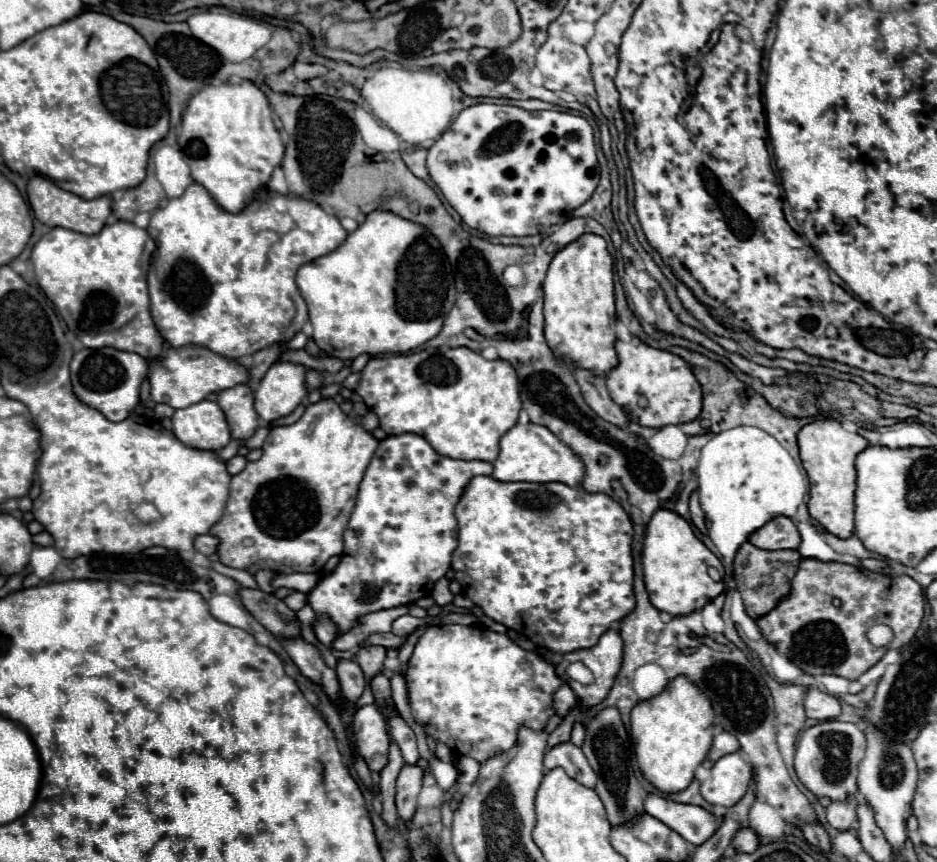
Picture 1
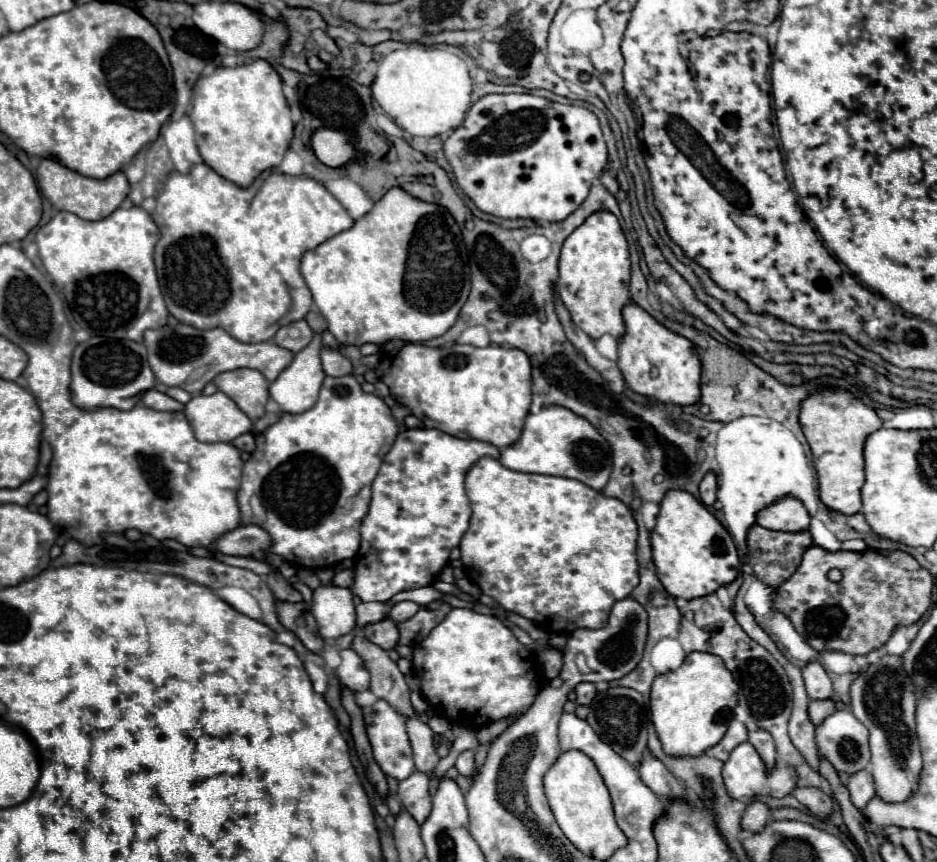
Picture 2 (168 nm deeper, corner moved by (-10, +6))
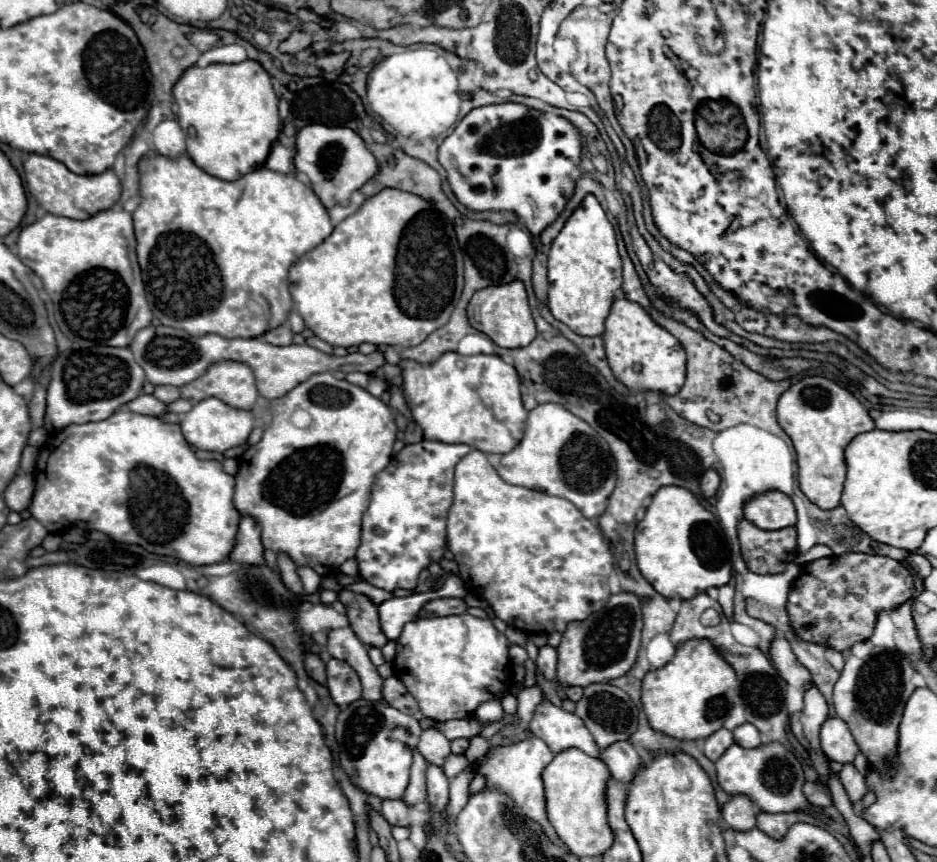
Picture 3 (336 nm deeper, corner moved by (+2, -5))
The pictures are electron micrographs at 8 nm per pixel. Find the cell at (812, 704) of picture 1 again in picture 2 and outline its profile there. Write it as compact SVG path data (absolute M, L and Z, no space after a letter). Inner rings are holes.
M811 661L807 663L803 669L803 681L805 681L805 689L807 695L811 699L829 699L833 695L833 685L831 679L827 675L827 671L823 669L823 665L819 661Z

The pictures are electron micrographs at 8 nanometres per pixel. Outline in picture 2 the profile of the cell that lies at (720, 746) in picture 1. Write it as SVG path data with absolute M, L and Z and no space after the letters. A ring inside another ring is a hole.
M731 721L723 739L715 747L711 747L707 753L717 757L717 759L723 759L725 755L729 755L743 741L747 741L747 727L741 721Z

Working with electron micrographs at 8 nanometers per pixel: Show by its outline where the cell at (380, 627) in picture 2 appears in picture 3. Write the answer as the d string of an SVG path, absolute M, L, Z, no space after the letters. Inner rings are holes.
M343 588L339 592L339 600L345 604L347 608L347 618L351 624L351 630L357 634L357 638L365 644L365 646L375 646L375 648L383 648L387 644L385 634L381 632L381 624L379 624L379 614L377 614L377 606L363 594L355 594L347 588Z

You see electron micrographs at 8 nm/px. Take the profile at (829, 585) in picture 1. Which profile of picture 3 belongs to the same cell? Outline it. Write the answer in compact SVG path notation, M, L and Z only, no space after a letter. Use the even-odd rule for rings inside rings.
M841 554L841 556L821 558L803 566L801 576L795 580L795 584L789 590L787 614L791 618L791 628L799 640L815 642L821 646L835 648L837 652L845 652L853 644L871 638L877 624L877 616L881 612L895 610L911 598L913 598L913 576L905 564L875 554Z

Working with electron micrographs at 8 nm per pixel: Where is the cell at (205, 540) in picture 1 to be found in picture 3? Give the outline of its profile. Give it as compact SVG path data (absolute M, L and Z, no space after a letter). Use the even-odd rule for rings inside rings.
M241 518L239 530L237 530L237 542L235 542L235 548L231 550L227 562L249 564L249 566L265 564L261 528L257 526L257 522L253 518Z

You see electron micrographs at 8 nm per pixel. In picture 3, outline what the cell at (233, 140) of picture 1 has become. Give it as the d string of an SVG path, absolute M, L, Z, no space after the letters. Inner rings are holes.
M245 60L241 64L193 66L173 86L173 98L177 104L177 122L187 136L187 154L201 170L219 180L235 182L265 164L269 150L281 132L281 118L277 114L277 96L271 86L271 78L259 62Z

